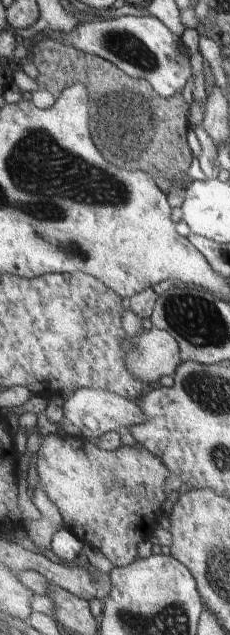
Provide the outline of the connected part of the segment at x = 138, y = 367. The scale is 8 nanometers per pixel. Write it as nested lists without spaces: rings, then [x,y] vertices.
[[[152,327],[149,332],[144,331],[133,341],[134,345],[127,352],[128,366],[146,383],[158,381],[164,375],[174,377],[180,365],[184,362],[181,356],[180,344],[168,330]]]

